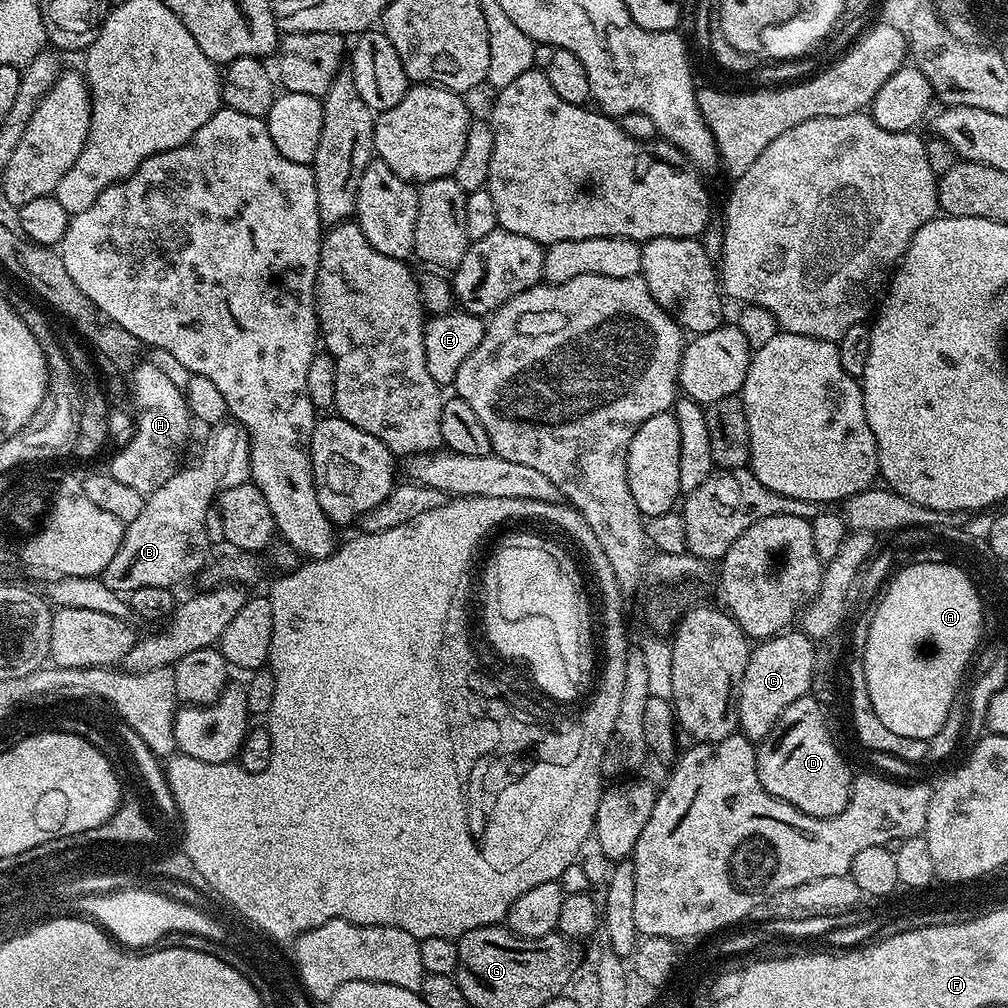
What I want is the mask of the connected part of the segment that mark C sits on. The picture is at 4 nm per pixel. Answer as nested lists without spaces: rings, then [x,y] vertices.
[[[785,630],[769,636],[749,651],[746,674],[742,674],[736,697],[738,728],[749,742],[766,739],[774,730],[778,718],[782,718],[786,706],[811,693],[815,652],[816,644],[799,630]]]

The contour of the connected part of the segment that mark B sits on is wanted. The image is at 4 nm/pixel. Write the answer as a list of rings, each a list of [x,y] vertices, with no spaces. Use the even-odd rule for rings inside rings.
[[[221,422],[209,432],[196,464],[181,467],[162,486],[147,493],[138,518],[125,527],[122,546],[102,574],[110,590],[127,594],[142,586],[172,588],[209,563],[206,514],[222,490],[247,484],[252,475],[250,438],[241,424]]]

